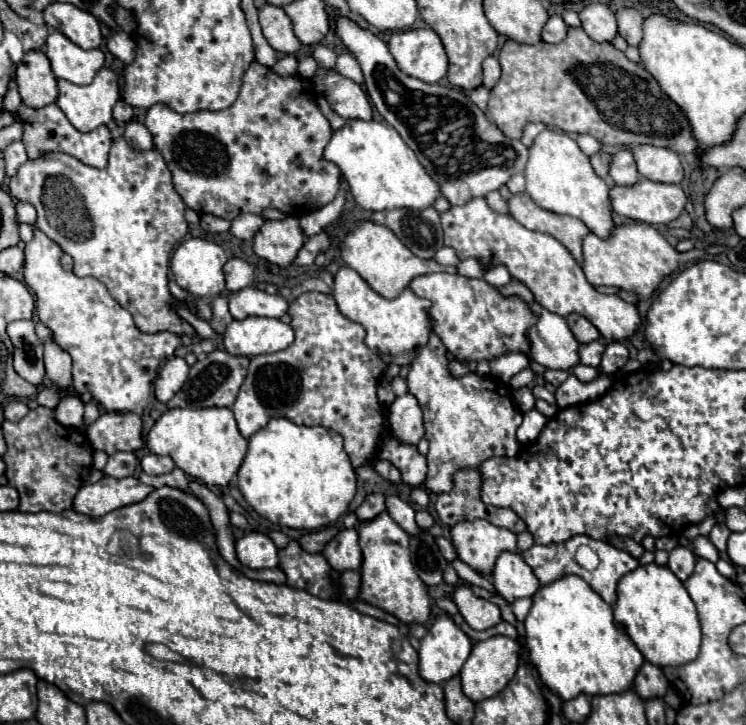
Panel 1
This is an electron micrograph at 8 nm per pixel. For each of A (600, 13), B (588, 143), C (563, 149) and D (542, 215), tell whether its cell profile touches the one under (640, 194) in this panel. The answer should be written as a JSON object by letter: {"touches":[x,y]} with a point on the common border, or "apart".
{"A":"apart","B":"apart","C":{"touches":[610,201]},"D":"apart"}

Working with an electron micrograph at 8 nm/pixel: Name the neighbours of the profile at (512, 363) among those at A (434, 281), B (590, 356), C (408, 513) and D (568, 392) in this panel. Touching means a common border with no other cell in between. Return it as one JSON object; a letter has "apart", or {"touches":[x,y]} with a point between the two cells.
{"A":{"touches":[508,353]},"B":"apart","C":"apart","D":"apart"}

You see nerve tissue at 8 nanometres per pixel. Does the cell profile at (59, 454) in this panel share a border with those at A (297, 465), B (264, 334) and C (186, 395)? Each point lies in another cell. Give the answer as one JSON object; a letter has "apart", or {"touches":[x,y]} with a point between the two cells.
{"A":"apart","B":"apart","C":"apart"}

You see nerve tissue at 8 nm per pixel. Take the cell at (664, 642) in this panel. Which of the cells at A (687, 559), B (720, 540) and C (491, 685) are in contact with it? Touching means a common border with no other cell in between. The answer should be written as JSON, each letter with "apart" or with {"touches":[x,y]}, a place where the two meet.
{"A":{"touches":[674,574]},"B":"apart","C":"apart"}

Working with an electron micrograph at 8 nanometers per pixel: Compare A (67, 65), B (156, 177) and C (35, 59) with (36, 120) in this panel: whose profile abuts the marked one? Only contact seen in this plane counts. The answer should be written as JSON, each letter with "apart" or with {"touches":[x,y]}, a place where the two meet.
{"A":"apart","B":{"touches":[77,158]},"C":{"touches":[45,106]}}

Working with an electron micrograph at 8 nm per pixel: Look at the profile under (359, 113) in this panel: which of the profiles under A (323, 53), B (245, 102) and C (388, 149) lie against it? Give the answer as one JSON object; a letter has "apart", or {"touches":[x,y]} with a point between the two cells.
{"A":{"touches":[326,69]},"B":{"touches":[314,86]},"C":{"touches":[360,119]}}

